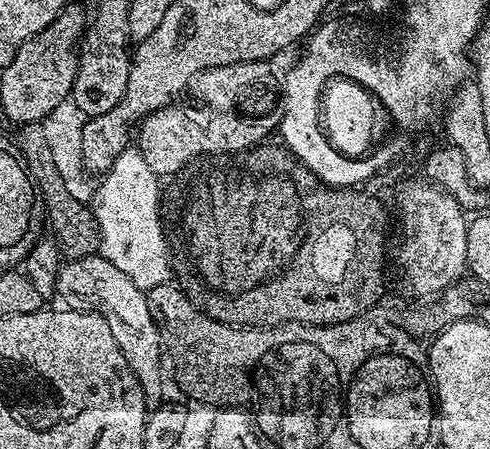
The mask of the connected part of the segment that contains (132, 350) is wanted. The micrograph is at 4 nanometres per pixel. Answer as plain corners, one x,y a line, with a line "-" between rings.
93,253
86,258
75,258
66,261
57,273
56,293
70,310
91,310
107,320
107,328
111,328
111,336
115,336
115,344
129,361
131,372
145,389
145,405
156,408
162,405
161,398
161,358
163,347
157,326
148,312
146,291
131,284
131,279
115,264
111,264
100,253

